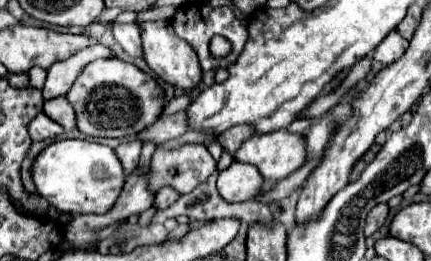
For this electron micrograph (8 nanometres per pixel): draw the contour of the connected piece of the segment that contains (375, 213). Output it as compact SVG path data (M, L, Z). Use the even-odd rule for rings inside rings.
M381 204L379 208L372 208L369 214L366 217L366 224L364 226L364 236L370 237L374 231L378 231L378 227L382 227L384 225L384 221L386 221L386 213L388 213L390 209L388 209L388 204Z

